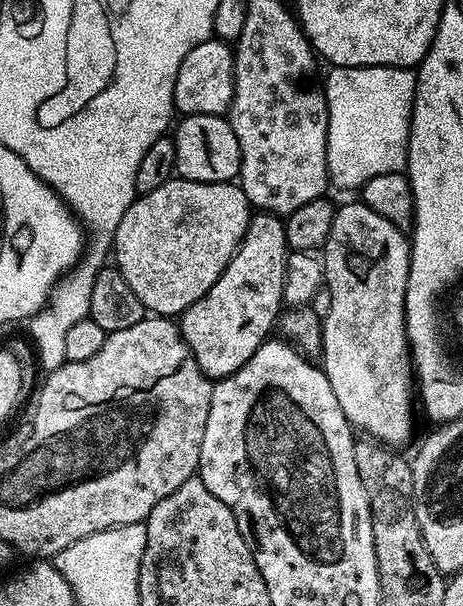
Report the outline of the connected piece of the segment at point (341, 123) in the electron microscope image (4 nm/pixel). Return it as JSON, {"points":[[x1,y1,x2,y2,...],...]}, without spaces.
{"points":[[336,66,328,69,329,77,323,80,323,91,327,110,329,111,329,145,327,146,327,170,329,171,329,183,336,188,353,188,360,190,365,183,379,174,391,174,392,172,405,172,409,163,409,127,413,121,413,103,417,93,417,74,411,68,392,68,391,66,363,66,362,68,339,68]]}

